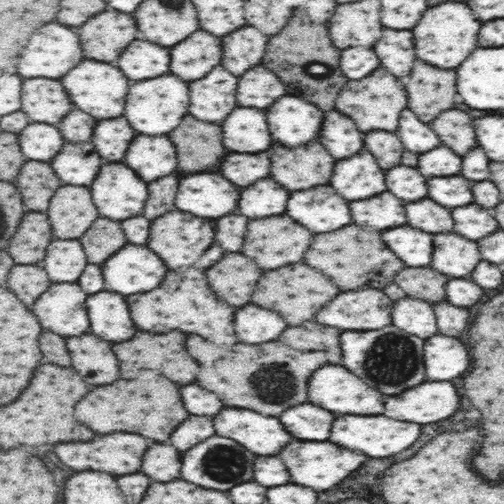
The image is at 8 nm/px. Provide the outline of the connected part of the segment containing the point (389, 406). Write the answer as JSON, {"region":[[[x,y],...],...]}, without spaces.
{"region":[[[424,382],[400,396],[386,396],[386,416],[402,422],[432,424],[450,418],[460,408],[460,396],[450,382]]]}

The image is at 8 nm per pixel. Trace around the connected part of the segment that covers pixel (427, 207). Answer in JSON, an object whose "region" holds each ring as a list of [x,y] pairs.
{"region":[[[430,198],[406,204],[406,216],[408,216],[410,226],[424,232],[440,234],[440,232],[454,230],[454,220],[452,220],[450,210],[446,210],[444,206],[438,206]]]}

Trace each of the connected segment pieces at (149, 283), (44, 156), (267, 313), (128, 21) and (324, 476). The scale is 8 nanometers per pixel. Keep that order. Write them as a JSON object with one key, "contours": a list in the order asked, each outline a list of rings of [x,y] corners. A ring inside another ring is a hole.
{"contours":[[[[124,246],[102,264],[106,290],[124,296],[150,292],[160,286],[168,268],[146,246]]],[[[28,123],[18,134],[18,142],[28,160],[52,160],[64,146],[65,138],[57,125]]],[[[244,306],[236,314],[236,336],[246,344],[262,344],[276,340],[284,330],[286,322],[274,310],[264,310],[260,306]]],[[[102,12],[82,28],[78,28],[84,58],[98,62],[112,62],[138,36],[136,20],[122,12]]],[[[302,440],[290,442],[290,446],[286,446],[286,450],[282,450],[280,458],[288,466],[294,484],[302,484],[302,486],[308,486],[318,492],[324,492],[324,490],[340,484],[350,472],[358,470],[368,460],[366,454],[356,454],[356,452],[340,448],[332,442],[302,442]]]]}

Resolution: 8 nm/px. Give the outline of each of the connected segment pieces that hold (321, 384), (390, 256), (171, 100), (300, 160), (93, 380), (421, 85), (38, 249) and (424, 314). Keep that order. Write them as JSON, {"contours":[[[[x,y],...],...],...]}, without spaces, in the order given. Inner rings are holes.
{"contours":[[[[328,364],[320,370],[316,370],[310,376],[308,384],[310,384],[308,396],[310,396],[312,404],[318,404],[330,412],[338,412],[338,414],[378,414],[378,412],[384,412],[384,396],[378,390],[372,390],[368,384],[364,384],[360,378],[356,378],[344,366]]],[[[350,224],[334,234],[318,234],[304,256],[304,262],[324,272],[340,290],[358,290],[364,286],[382,290],[394,282],[396,272],[404,268],[404,262],[382,242],[380,232],[368,232],[356,224]]],[[[164,74],[160,78],[150,78],[146,82],[136,82],[134,86],[130,86],[124,116],[136,132],[144,132],[148,136],[164,136],[182,122],[182,118],[188,114],[188,106],[188,84],[176,76]]],[[[310,142],[294,150],[274,146],[270,174],[288,190],[308,190],[328,184],[336,160],[326,152],[322,144]]],[[[82,334],[78,338],[68,338],[66,344],[72,356],[72,366],[88,384],[102,386],[120,378],[118,358],[114,356],[110,342],[104,342],[92,334]]],[[[416,60],[412,74],[402,82],[406,82],[408,106],[422,122],[429,124],[456,104],[456,70],[440,70]]],[[[28,212],[20,224],[18,234],[14,234],[8,252],[16,264],[36,265],[44,258],[44,250],[52,240],[52,228],[46,214]]],[[[404,298],[394,304],[394,326],[404,330],[408,334],[426,339],[438,334],[436,316],[428,301],[416,300],[416,298]]]]}

